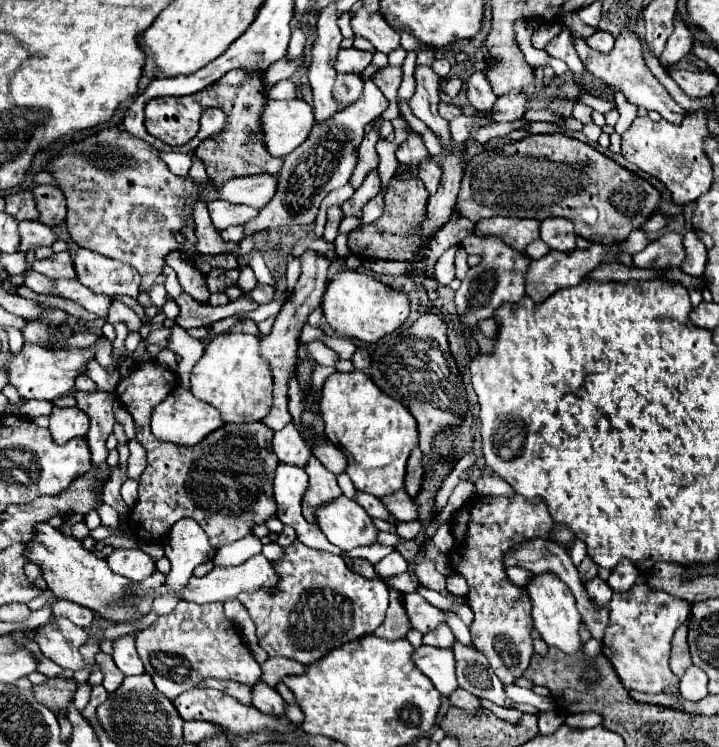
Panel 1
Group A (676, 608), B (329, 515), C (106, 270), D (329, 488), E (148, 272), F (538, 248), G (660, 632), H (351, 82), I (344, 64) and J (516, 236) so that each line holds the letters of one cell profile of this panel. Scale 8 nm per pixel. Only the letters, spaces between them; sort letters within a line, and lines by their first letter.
A G
B
C
D
E
F
H
I
J

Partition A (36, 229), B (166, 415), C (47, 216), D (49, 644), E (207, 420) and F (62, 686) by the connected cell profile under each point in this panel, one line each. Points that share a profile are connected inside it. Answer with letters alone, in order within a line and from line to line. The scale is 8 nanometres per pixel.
A
B E
C
D
F

